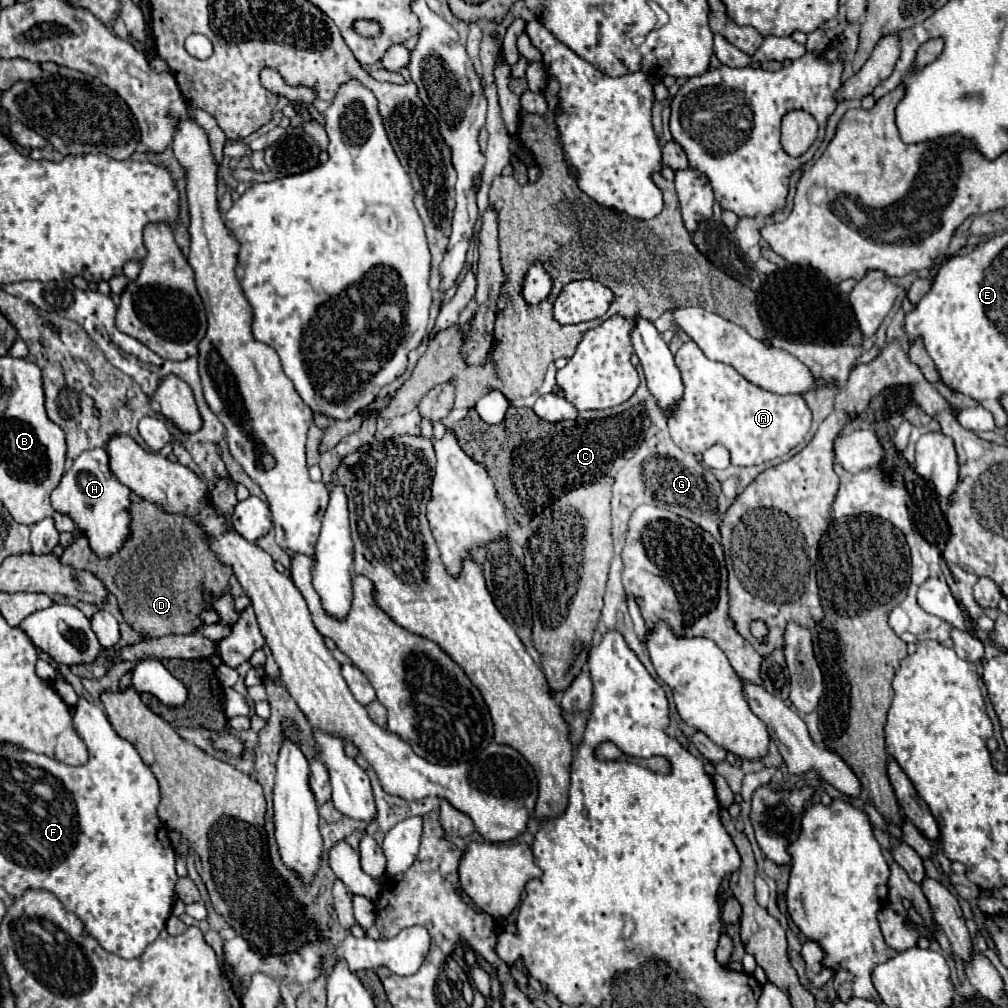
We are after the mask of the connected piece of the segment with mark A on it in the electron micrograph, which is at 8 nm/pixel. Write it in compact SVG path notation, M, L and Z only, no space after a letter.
M692 340L682 344L674 358L682 374L684 394L672 416L668 416L668 428L672 440L684 452L702 454L710 446L722 444L730 454L732 466L764 464L790 452L810 430L810 408L800 394L778 396L766 392L740 376L732 366L710 362Z

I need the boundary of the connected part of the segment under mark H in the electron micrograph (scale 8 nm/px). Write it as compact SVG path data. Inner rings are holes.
M104 448L84 450L74 460L72 468L62 476L62 482L52 492L52 506L78 524L78 530L90 540L90 546L98 556L114 554L130 536L130 488L120 484L110 472Z

